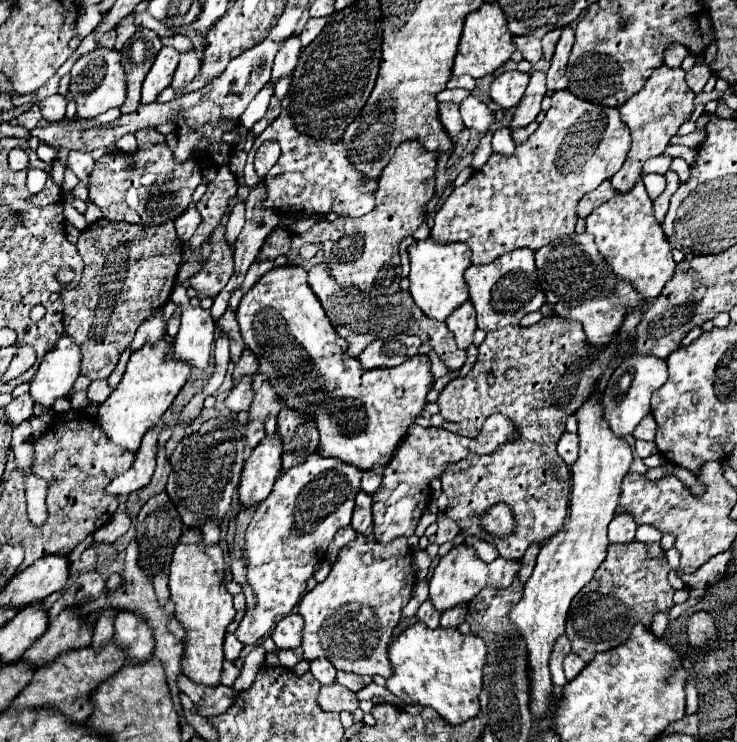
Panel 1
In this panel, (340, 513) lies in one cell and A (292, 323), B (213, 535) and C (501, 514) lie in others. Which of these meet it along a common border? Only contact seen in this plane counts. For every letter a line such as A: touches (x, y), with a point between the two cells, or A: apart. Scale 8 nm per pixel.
A: touches (339, 459)
B: apart
C: apart

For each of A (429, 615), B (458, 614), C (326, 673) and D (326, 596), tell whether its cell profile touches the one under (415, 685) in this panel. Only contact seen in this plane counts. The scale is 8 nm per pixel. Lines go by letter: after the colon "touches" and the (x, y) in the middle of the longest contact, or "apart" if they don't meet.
A: touches (427, 626)
B: touches (448, 627)
C: apart
D: touches (389, 661)

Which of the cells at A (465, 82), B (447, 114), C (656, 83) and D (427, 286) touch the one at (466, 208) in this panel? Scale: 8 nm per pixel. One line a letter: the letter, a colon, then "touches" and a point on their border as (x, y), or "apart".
A: apart
B: apart
C: touches (630, 143)
D: touches (455, 241)

